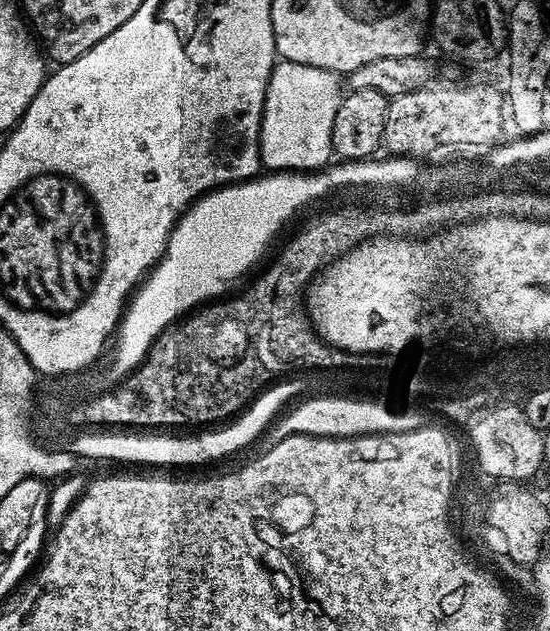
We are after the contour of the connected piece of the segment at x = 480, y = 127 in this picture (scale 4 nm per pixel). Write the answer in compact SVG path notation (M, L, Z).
M465 82L462 86L437 86L409 92L392 99L381 137L390 155L418 159L423 163L476 162L502 141L502 91L489 82Z

